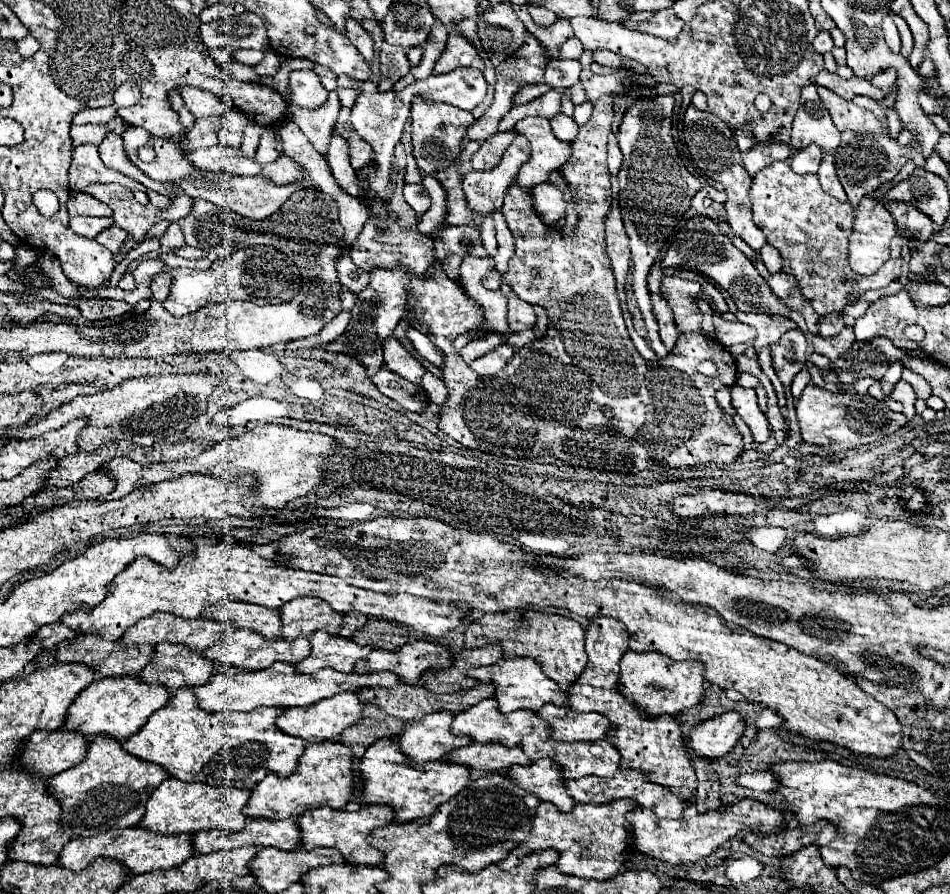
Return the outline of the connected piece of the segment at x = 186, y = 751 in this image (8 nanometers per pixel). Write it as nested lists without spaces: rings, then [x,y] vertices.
[[[184,685],[174,691],[168,705],[158,709],[150,715],[148,723],[132,737],[124,741],[124,749],[144,761],[152,761],[162,765],[170,777],[182,779],[182,781],[202,781],[216,787],[254,787],[258,783],[258,769],[266,769],[278,775],[290,775],[300,755],[306,749],[306,741],[302,737],[292,737],[288,733],[282,733],[276,727],[276,717],[282,713],[282,707],[274,709],[254,709],[246,713],[206,713],[198,709],[196,695],[190,685]]]

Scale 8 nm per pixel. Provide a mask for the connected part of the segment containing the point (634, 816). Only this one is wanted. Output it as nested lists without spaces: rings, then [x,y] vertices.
[[[742,799],[734,805],[728,805],[720,811],[706,811],[692,819],[656,819],[656,813],[652,809],[646,809],[638,803],[634,811],[626,813],[632,823],[634,833],[634,849],[640,853],[646,853],[650,857],[662,859],[666,863],[678,865],[678,863],[696,863],[704,857],[708,857],[716,847],[720,847],[724,841],[736,837],[740,831],[754,831],[754,833],[770,833],[770,829],[784,825],[784,815],[780,809],[774,809],[762,801],[756,799]]]

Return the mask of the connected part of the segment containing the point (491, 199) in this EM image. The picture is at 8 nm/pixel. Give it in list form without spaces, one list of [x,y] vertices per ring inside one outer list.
[[[518,135],[496,167],[486,171],[472,169],[463,179],[463,189],[470,209],[486,215],[500,209],[508,187],[516,181],[520,167],[528,159],[530,145],[526,145],[524,135]]]

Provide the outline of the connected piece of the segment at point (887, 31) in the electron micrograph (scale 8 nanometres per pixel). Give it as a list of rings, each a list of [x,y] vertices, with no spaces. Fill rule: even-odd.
[[[886,15],[886,21],[882,23],[882,29],[884,29],[884,37],[886,37],[886,43],[888,47],[894,51],[894,53],[900,53],[900,33],[892,21],[890,15]]]

